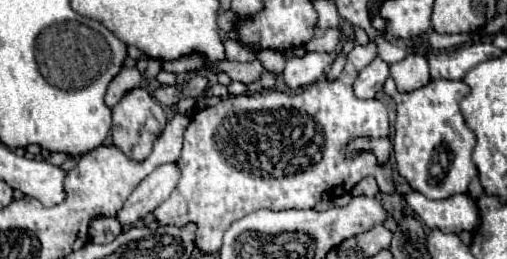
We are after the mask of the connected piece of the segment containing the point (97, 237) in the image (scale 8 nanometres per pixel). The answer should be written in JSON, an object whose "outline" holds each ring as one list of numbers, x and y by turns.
{"outline":[[95,216,89,224,89,240,91,242,111,242,121,232,121,224,115,218]]}

